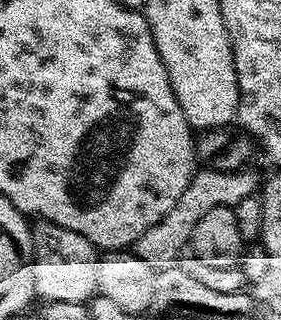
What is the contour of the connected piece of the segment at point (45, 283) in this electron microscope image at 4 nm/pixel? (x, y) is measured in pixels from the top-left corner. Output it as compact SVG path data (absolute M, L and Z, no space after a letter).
M37 223L32 226L33 248L29 274L34 294L42 302L85 303L97 293L95 271L99 260L98 250L83 235L67 231L58 225Z

